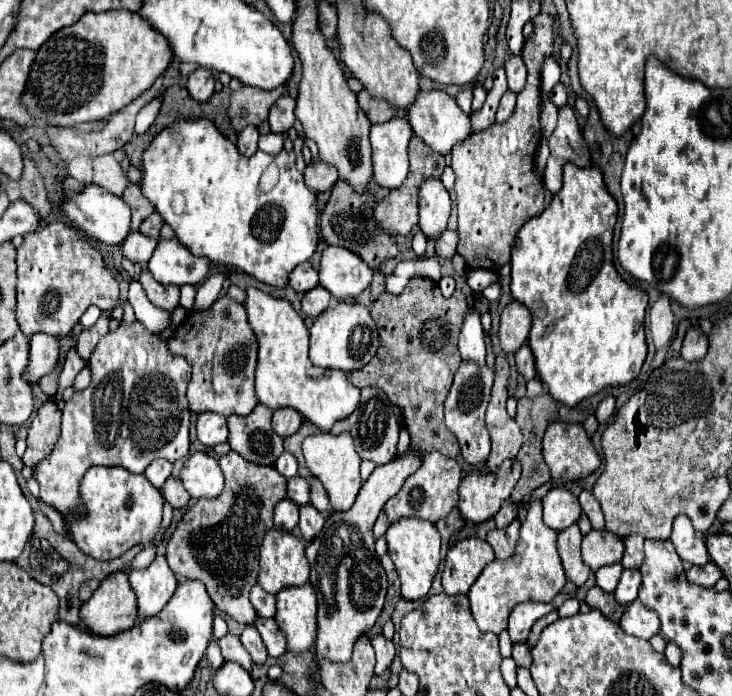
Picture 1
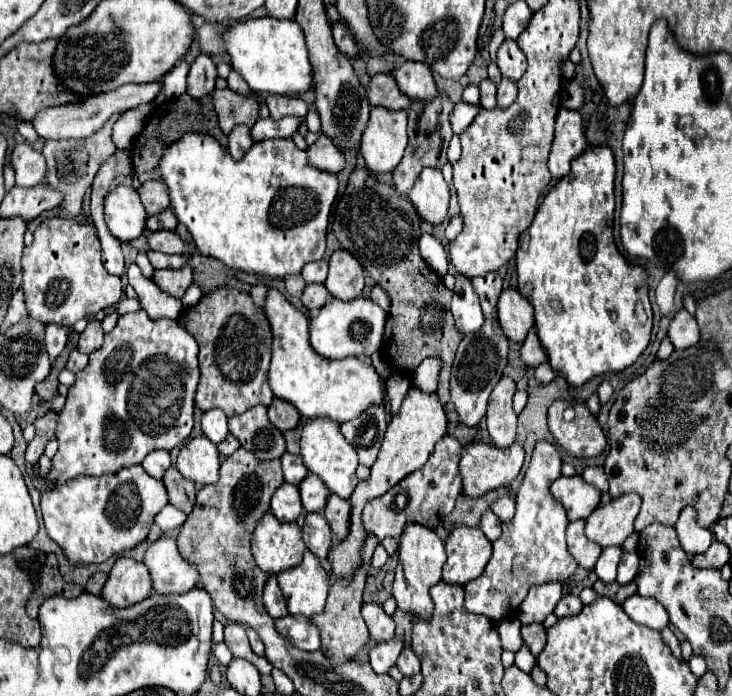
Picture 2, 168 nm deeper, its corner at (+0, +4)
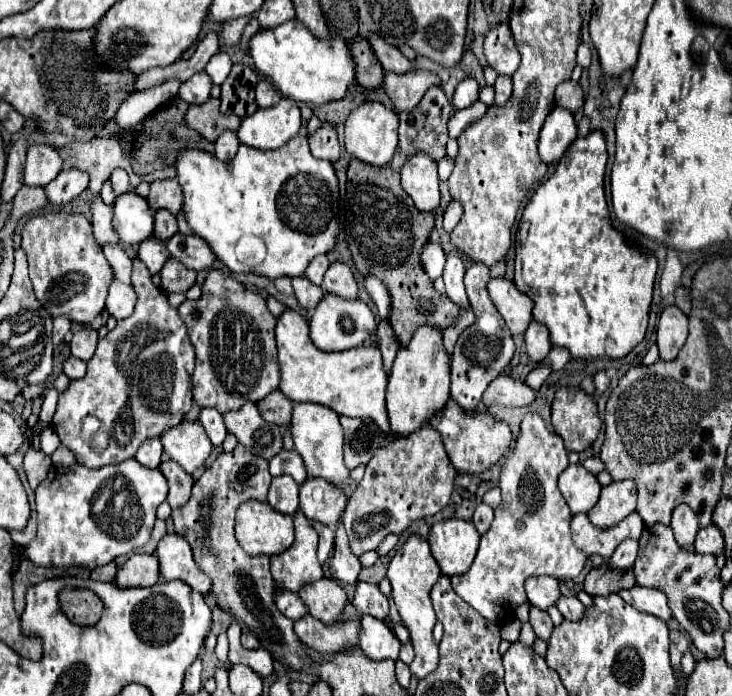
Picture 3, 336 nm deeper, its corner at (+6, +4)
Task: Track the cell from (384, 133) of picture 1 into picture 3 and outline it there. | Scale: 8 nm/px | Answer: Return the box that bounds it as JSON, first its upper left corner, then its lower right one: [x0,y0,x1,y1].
[344,101,398,167]

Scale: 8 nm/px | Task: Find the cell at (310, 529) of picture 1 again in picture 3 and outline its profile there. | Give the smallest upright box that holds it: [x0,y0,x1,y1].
[314,523,334,563]

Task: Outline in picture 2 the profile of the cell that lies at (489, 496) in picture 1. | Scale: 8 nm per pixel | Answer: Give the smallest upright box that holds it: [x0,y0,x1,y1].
[460,443,524,499]

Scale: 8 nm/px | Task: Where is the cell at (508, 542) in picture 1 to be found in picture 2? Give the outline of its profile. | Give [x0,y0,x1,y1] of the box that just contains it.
[480,511,502,541]

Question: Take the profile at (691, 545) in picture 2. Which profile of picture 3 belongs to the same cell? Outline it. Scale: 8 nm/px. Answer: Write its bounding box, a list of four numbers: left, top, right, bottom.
[670,503,700,549]

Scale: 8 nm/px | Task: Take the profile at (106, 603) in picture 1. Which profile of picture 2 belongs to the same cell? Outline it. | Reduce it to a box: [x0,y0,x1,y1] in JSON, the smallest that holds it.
[100,557,150,607]

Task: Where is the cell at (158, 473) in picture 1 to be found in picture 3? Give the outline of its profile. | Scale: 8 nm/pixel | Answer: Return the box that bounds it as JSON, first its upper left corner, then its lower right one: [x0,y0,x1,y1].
[134,439,162,467]

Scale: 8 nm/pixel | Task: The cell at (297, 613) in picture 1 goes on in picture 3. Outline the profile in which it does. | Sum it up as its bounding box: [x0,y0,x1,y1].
[270,511,322,593]

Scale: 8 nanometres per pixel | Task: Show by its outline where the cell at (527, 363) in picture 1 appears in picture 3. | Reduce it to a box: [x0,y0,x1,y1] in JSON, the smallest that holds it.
[524,321,552,363]

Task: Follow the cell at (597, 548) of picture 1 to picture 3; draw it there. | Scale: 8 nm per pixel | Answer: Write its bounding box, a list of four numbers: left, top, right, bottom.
[588,479,636,527]

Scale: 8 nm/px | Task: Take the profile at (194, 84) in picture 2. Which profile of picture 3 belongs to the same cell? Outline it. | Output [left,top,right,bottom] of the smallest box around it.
[178,71,212,105]

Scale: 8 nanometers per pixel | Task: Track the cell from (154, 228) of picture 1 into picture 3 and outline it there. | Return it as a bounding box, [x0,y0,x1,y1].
[154,209,178,241]

